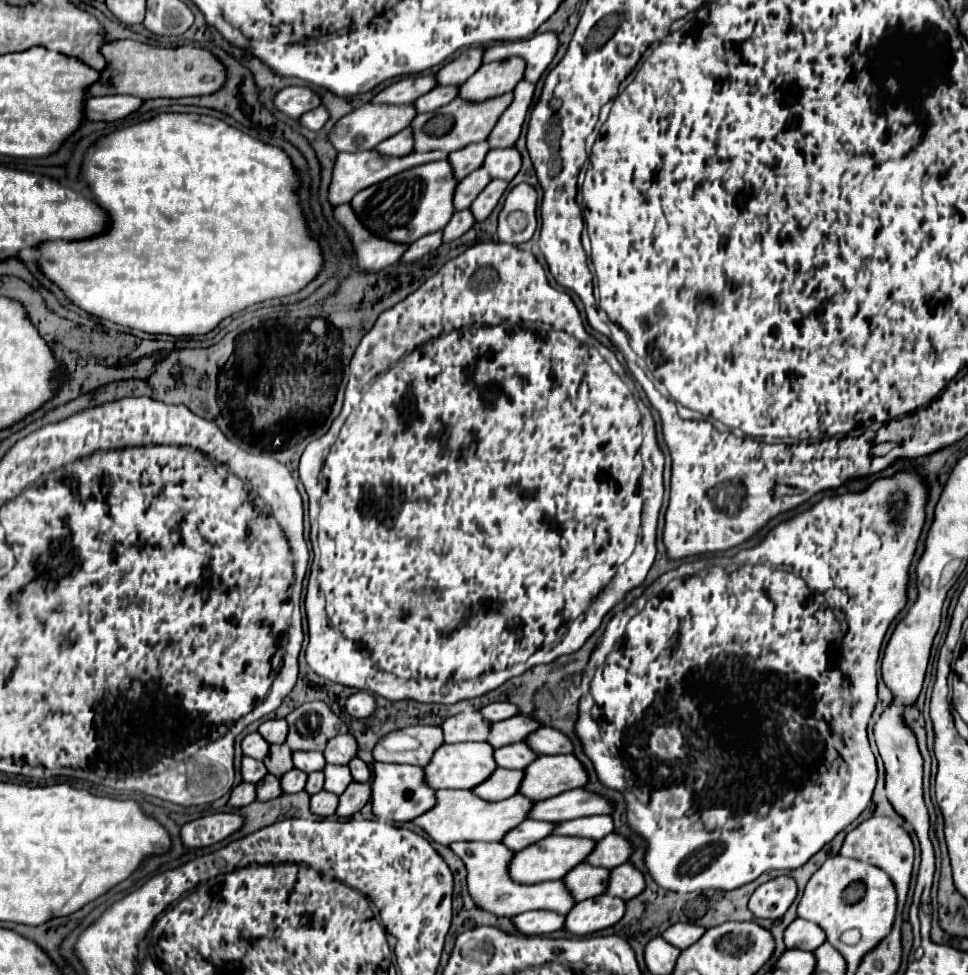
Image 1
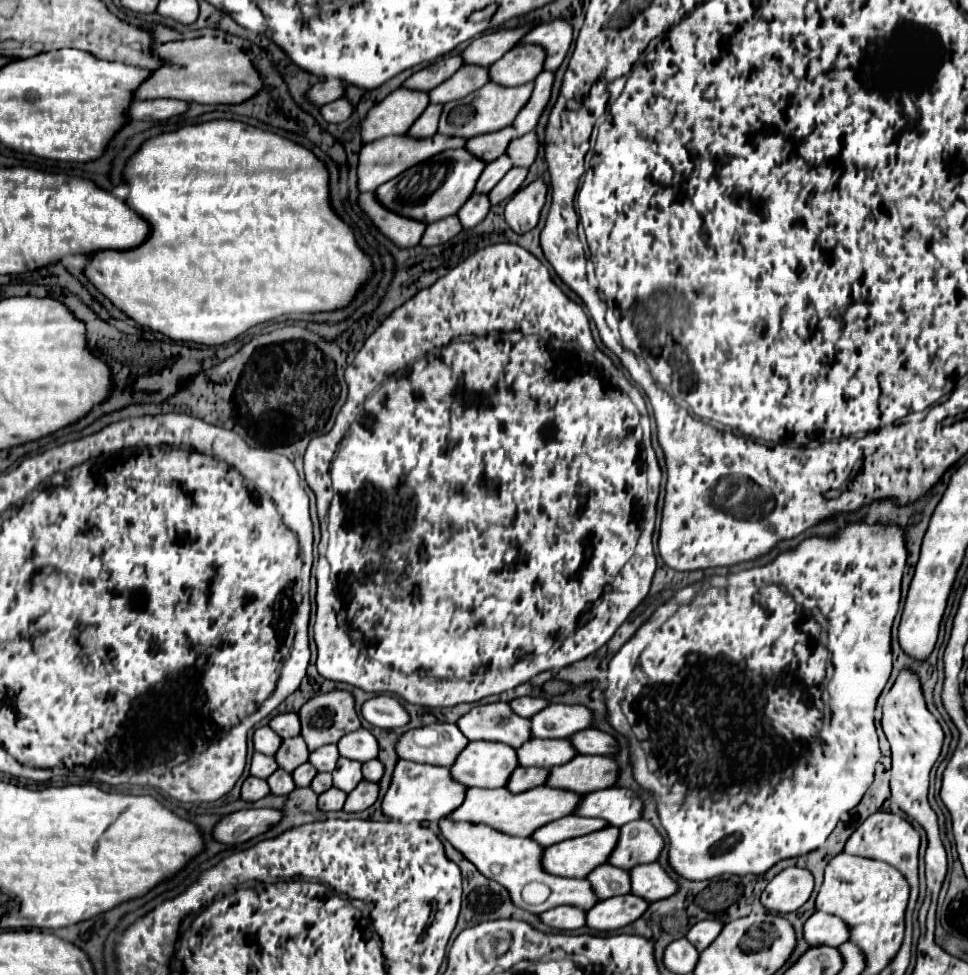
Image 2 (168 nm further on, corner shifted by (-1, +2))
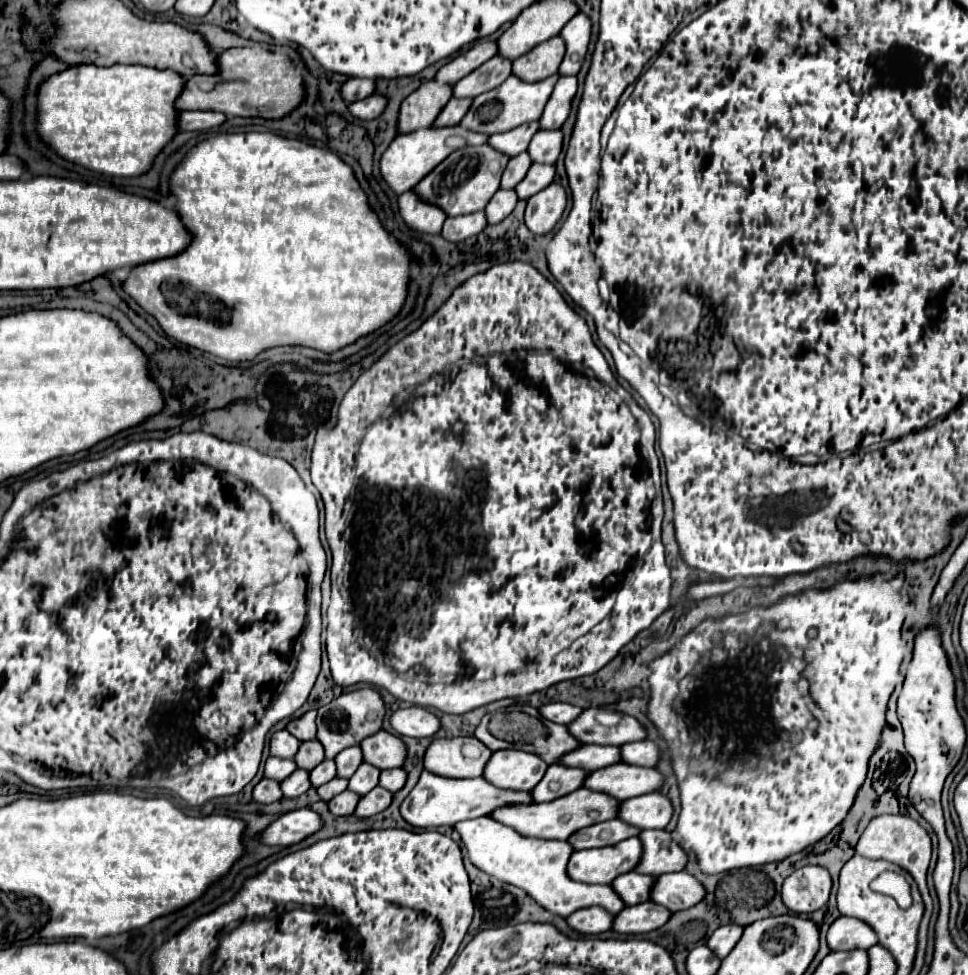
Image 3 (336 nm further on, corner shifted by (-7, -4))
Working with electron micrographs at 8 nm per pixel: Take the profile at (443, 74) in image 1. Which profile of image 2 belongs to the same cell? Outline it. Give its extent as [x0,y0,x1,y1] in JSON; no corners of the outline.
[462,23,536,67]

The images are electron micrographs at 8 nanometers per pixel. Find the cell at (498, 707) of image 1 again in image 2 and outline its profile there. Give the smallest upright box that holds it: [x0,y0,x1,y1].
[512,697,550,717]

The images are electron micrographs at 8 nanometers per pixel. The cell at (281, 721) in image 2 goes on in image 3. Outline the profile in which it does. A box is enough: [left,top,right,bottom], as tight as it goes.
[286,711,316,741]

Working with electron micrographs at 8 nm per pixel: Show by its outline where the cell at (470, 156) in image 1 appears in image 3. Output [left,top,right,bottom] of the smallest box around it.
[488,123,538,157]

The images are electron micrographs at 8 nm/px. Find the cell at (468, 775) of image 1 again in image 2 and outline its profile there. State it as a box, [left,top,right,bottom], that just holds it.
[452,741,516,787]

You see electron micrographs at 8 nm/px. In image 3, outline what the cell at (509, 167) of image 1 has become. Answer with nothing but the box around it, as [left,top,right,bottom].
[528,131,562,165]

